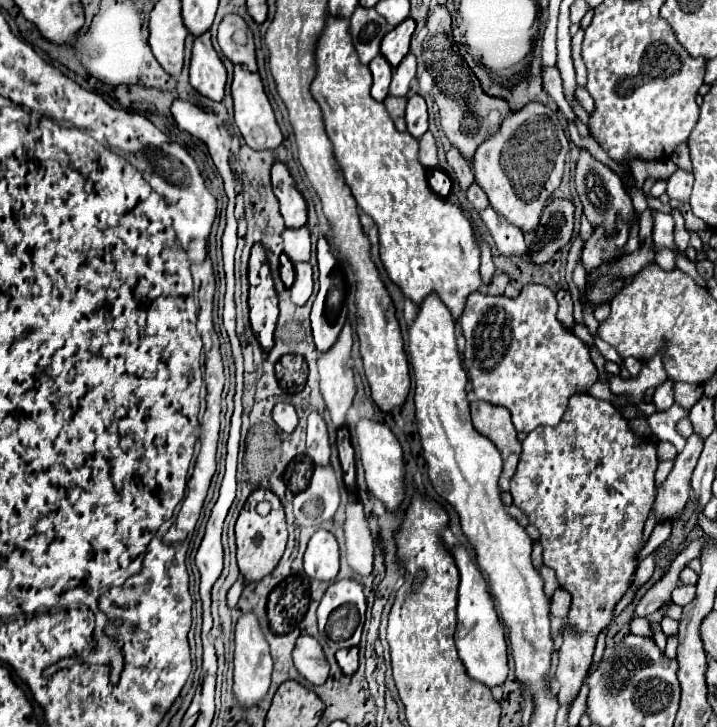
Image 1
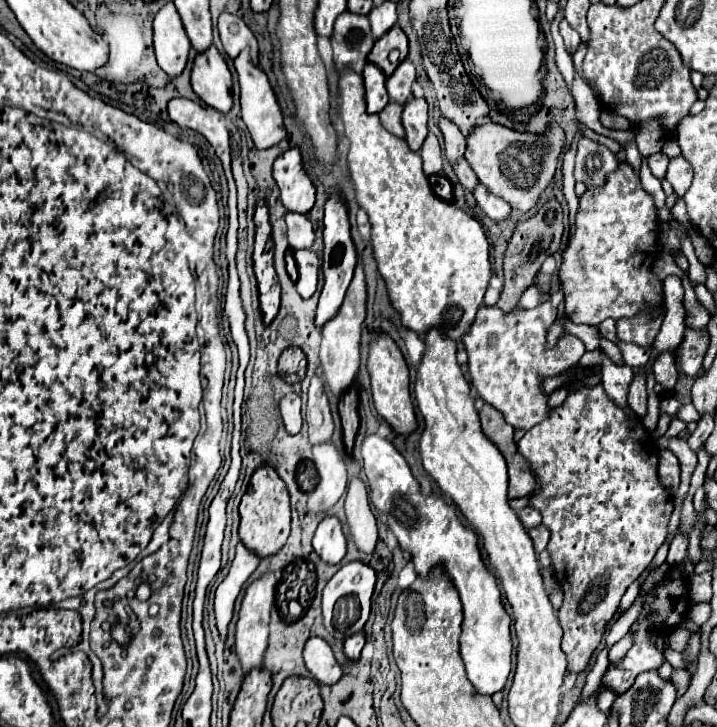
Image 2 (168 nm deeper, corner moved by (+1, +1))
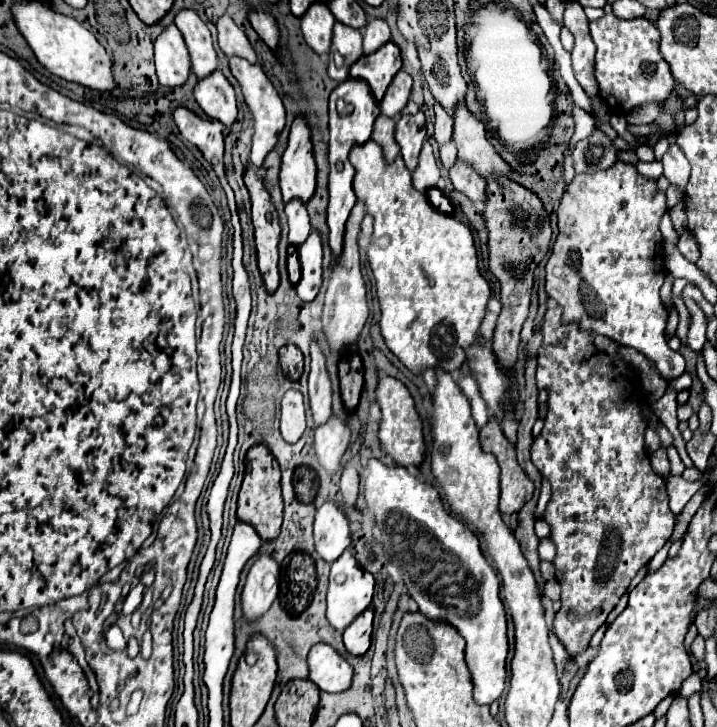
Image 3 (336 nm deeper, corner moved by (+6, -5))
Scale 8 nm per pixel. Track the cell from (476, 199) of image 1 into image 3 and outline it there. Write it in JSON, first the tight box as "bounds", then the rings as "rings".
{"bounds":[440,142,456,170],"rings":[[[448,142],[444,146],[440,146],[440,160],[444,164],[444,168],[448,170],[450,164],[456,162],[456,148],[454,148],[454,142]]]}

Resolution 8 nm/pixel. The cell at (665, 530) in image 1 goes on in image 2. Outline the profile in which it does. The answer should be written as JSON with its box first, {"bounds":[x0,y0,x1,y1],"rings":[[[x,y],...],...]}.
{"bounds":[666,534,689,565],"rings":[[[680,534],[675,536],[670,544],[666,562],[671,565],[678,565],[681,563],[684,558],[687,557],[688,544],[689,541],[687,538]]]}

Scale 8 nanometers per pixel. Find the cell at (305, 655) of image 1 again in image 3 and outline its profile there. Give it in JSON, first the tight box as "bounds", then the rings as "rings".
{"bounds":[308,644,354,692],"rings":[[[316,644],[308,654],[310,680],[326,692],[342,692],[350,688],[354,668],[330,646]]]}

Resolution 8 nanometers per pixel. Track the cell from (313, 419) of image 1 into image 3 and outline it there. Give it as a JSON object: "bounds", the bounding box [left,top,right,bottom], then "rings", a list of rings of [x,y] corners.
{"bounds":[308,338,332,426],"rings":[[[316,338],[310,344],[312,364],[310,364],[310,378],[308,378],[308,396],[310,396],[310,408],[316,426],[324,424],[332,416],[332,386],[330,376],[326,370],[326,356],[322,348],[318,346]]]}

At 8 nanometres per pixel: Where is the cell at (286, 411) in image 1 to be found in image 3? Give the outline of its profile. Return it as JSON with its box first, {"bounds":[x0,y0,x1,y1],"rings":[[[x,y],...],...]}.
{"bounds":[280,388,306,442],"rings":[[[290,388],[282,398],[282,414],[280,414],[280,432],[286,442],[298,442],[306,430],[306,414],[302,392]]]}

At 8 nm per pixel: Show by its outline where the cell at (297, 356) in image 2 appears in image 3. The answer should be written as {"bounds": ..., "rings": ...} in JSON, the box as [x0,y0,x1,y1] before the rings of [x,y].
{"bounds":[280,344,304,378],"rings":[[[294,344],[280,348],[280,366],[286,378],[300,378],[302,366],[304,366],[304,356],[300,348]]]}

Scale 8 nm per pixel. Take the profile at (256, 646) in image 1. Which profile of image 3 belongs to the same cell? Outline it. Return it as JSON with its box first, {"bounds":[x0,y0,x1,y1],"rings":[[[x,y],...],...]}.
{"bounds":[242,556,280,622],"rings":[[[258,556],[248,572],[248,580],[242,590],[244,616],[252,622],[260,618],[278,596],[280,568],[272,556]]]}

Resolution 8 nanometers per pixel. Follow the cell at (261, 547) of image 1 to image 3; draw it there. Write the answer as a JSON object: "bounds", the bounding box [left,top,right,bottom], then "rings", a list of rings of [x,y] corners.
{"bounds":[238,446,282,540],"rings":[[[252,446],[246,452],[246,474],[238,498],[238,518],[250,522],[262,540],[274,540],[282,526],[282,490],[280,490],[280,466],[272,452],[264,446]]]}

